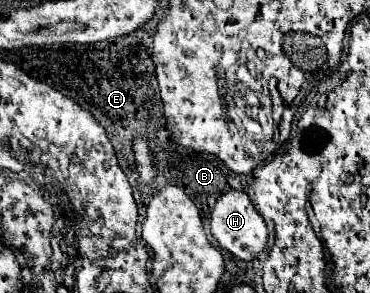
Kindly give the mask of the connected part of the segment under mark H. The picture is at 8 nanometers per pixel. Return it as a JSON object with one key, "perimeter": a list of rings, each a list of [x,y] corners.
{"perimeter":[[[244,192],[222,194],[210,214],[210,230],[218,242],[268,242],[264,218]]]}

